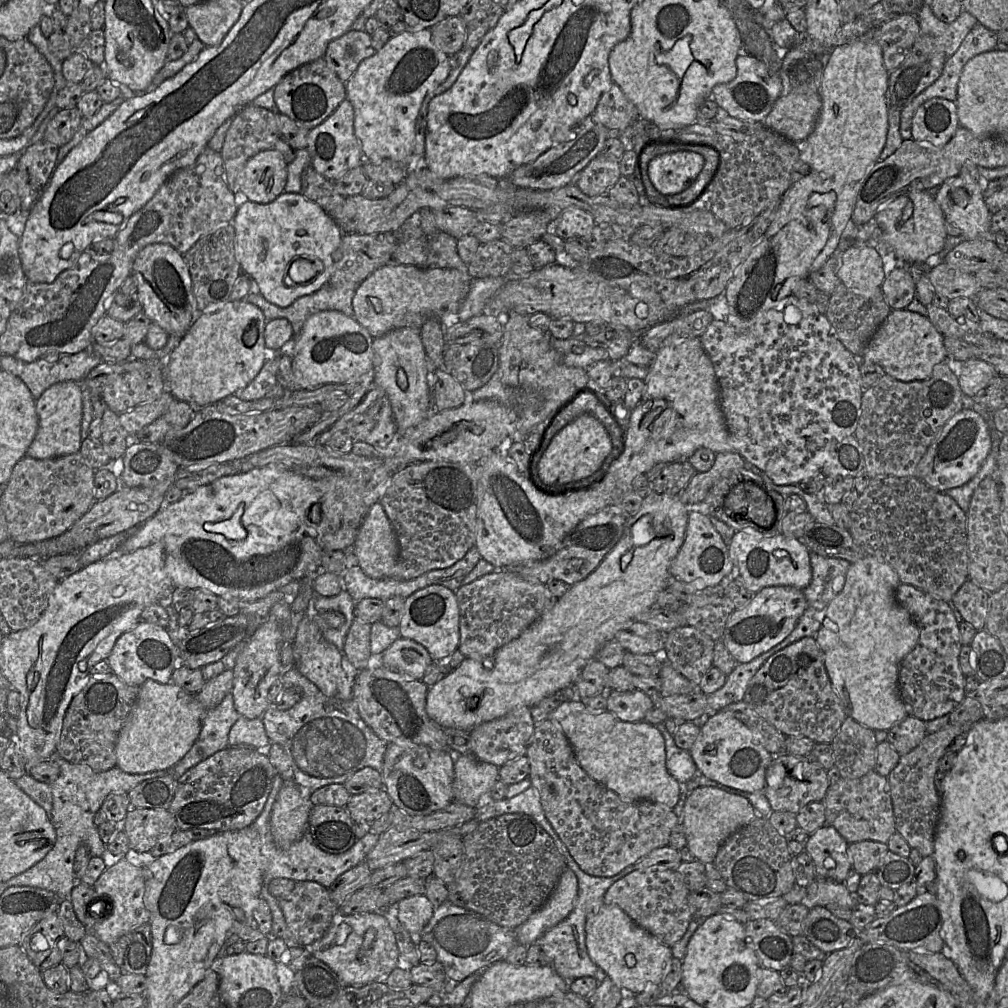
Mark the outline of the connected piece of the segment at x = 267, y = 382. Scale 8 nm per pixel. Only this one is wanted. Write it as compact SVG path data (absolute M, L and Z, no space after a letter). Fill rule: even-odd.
M269 351L264 365L255 379L236 396L243 401L253 401L266 397L277 384L277 369L280 360L279 351Z

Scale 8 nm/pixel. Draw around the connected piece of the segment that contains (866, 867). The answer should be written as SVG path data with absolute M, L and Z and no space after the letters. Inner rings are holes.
M865 840L848 844L852 870L861 876L875 872L887 850L886 843L877 841Z

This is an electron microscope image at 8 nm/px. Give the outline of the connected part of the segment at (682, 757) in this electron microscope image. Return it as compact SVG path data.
M668 732L661 733L665 741L666 768L670 775L680 784L685 784L697 773L695 765L689 751L680 749L674 741L673 735Z

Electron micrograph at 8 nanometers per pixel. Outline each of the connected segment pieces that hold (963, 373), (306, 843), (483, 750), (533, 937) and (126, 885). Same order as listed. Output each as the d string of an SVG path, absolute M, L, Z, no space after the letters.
M978 358L968 359L960 367L961 390L964 394L975 397L997 375L995 368L988 362Z
M276 775L272 784L272 789L267 798L265 806L258 816L258 818L252 824L252 827L257 831L260 842L261 842L261 853L269 859L269 867L264 873L264 878L262 882L262 890L261 890L261 898L264 899L271 910L272 913L272 931L271 935L273 937L277 937L283 939L288 947L292 945L298 945L297 943L293 943L293 936L289 931L285 917L280 908L278 899L270 894L268 890L268 885L270 881L274 878L288 878L294 881L314 881L322 886L329 888L334 881L343 873L348 871L349 869L355 867L356 865L364 862L366 856L369 852L374 848L377 844L380 835L371 833L367 833L363 838L357 839L355 844L346 852L341 854L329 854L321 849L319 849L313 842L313 838L309 832L306 830L304 835L294 844L292 844L288 849L280 849L277 847L273 840L273 836L270 831L270 818L272 807L276 801L279 790L283 785L283 779L280 775Z
M530 707L515 708L506 715L484 722L470 732L471 753L479 760L501 767L526 754L535 730Z
M566 867L546 903L514 929L518 944L534 944L546 931L566 919L575 906L577 895L577 877Z
M125 857L115 858L96 880L93 888L95 897L101 900L96 901L89 912L92 914L101 905L101 915L95 915L96 921L90 931L108 946L122 935L149 922L150 912L145 906L144 867L132 864Z

